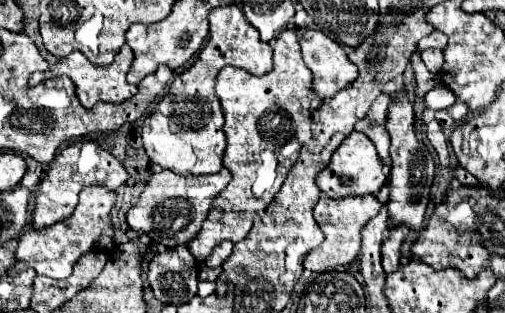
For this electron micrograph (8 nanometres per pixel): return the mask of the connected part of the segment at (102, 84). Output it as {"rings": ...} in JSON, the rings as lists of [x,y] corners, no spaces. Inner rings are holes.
{"rings":[[[127,45],[121,47],[121,51],[117,53],[115,61],[111,65],[107,65],[107,67],[95,67],[81,51],[73,51],[71,55],[59,59],[49,71],[33,73],[31,79],[29,79],[29,87],[54,78],[55,75],[67,75],[75,83],[77,97],[79,97],[79,101],[81,101],[81,105],[85,109],[91,109],[97,101],[103,101],[103,103],[123,103],[123,101],[131,99],[137,93],[137,85],[131,85],[131,83],[125,81],[125,75],[129,71],[131,63],[133,63],[133,51]]]}

